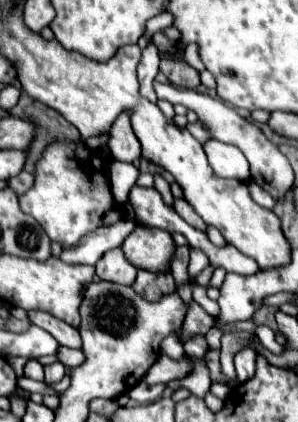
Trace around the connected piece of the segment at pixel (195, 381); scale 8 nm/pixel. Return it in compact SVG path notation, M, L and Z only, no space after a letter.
M198 358L198 362L192 362L192 364L194 364L194 368L192 368L184 378L180 378L180 380L172 380L168 386L170 386L172 390L186 388L186 390L190 390L194 396L204 398L206 392L210 390L210 384L212 384L208 364L206 364L204 358Z

